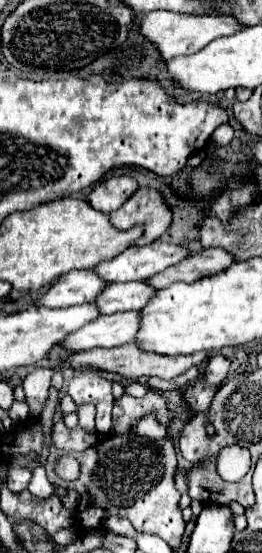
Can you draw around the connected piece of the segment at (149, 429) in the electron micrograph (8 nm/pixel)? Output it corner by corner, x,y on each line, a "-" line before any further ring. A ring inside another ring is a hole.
148,413
148,415
144,415
144,417
138,421
136,433
138,433
140,437
150,437
152,441
158,441
158,439
162,439
162,437
168,433
168,429
166,429
164,425
160,425
160,421
158,421
156,415

